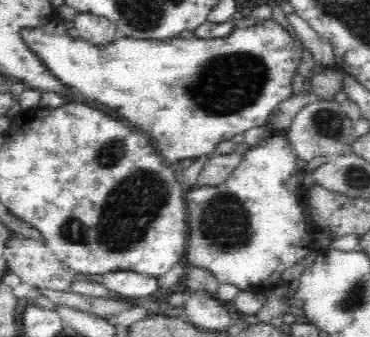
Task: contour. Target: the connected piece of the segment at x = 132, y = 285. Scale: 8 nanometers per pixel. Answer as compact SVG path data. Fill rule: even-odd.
M115 271L102 277L102 284L111 293L119 293L123 297L149 297L158 293L159 281L142 273L131 271Z

